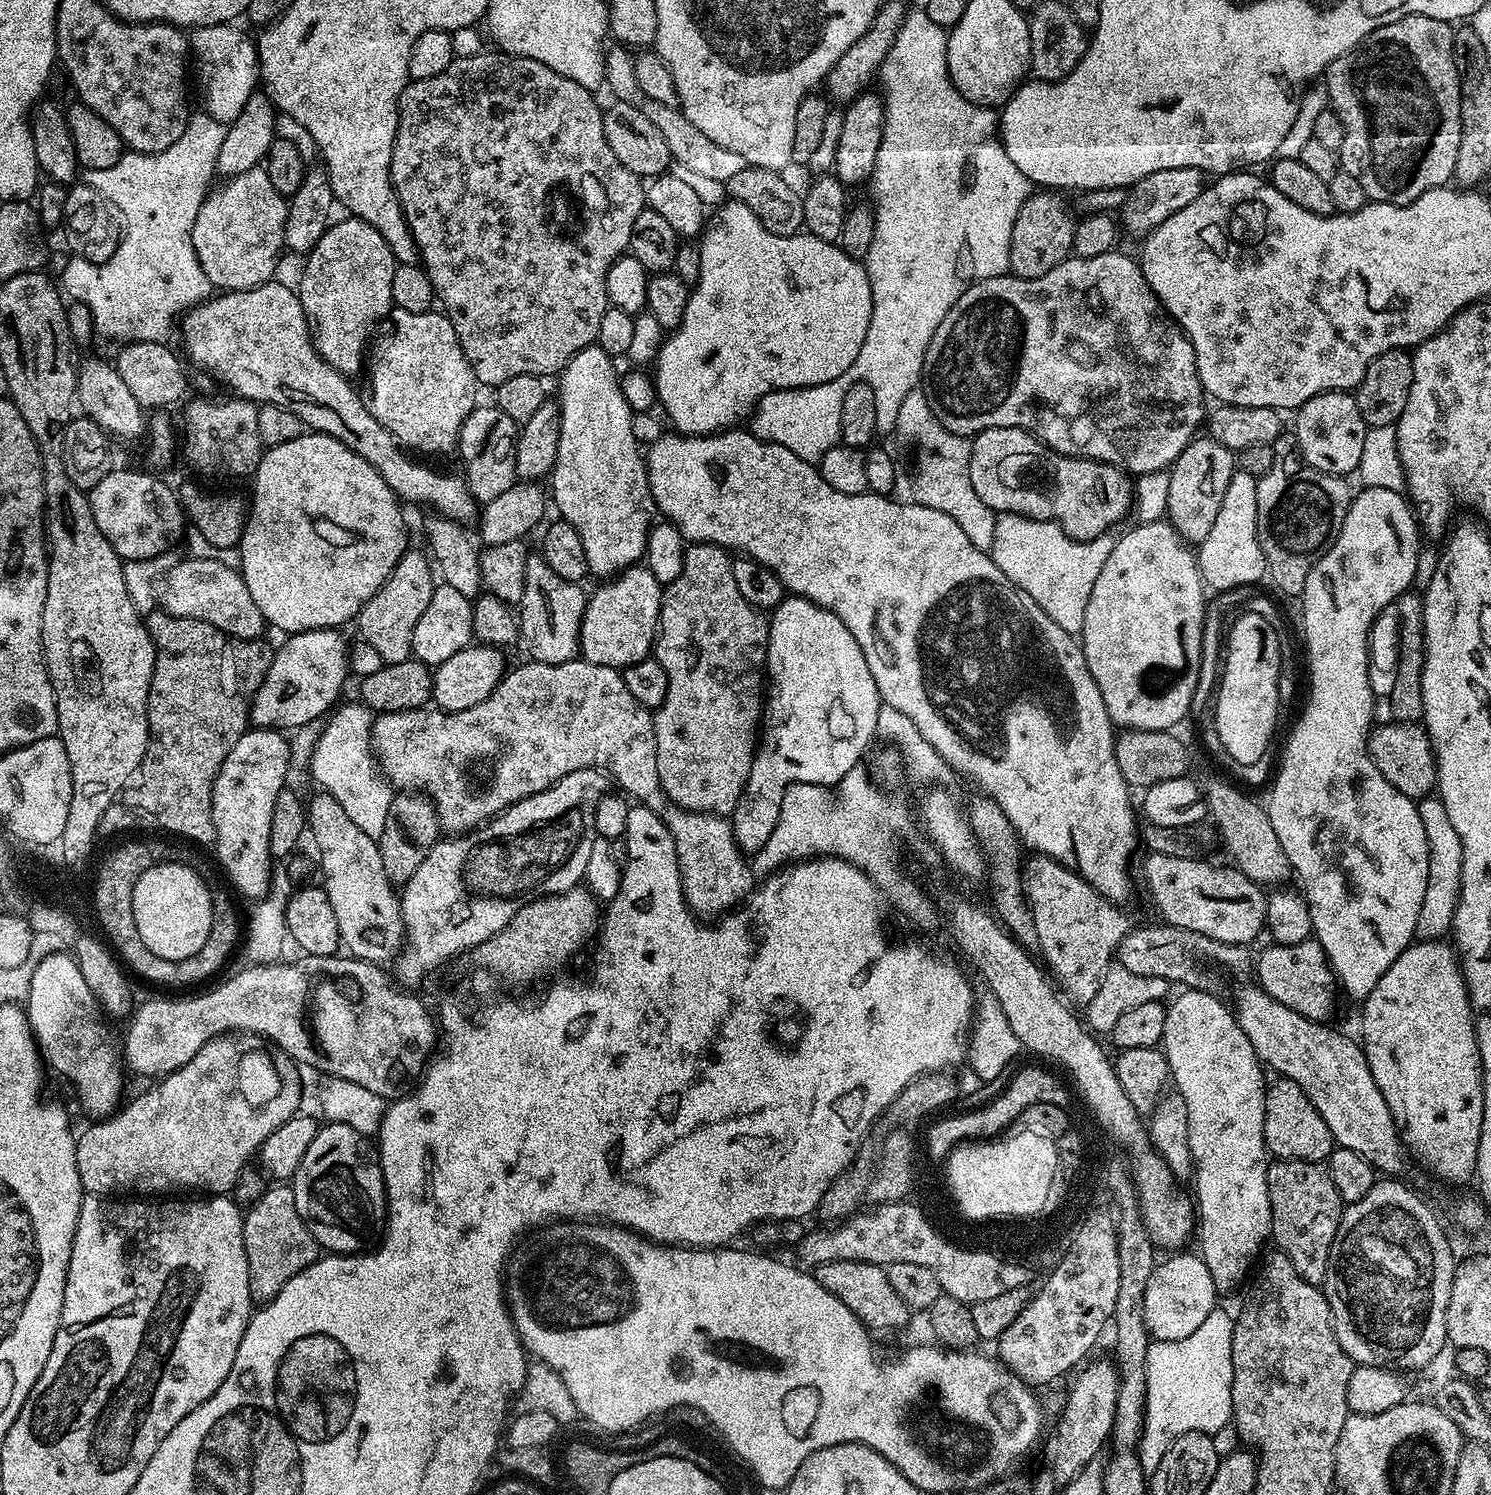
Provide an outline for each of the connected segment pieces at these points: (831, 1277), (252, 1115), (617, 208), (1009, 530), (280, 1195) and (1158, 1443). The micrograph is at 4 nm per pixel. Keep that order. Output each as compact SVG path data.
M826 1262L825 1264L815 1265L814 1275L846 1310L850 1310L869 1330L877 1333L884 1332L887 1328L904 1328L908 1324L910 1309L902 1298L898 1298L894 1286L890 1286L890 1278L887 1271L881 1265L871 1264L870 1262Z
M236 1034L217 1036L215 1040L206 1042L202 1050L186 1066L174 1070L169 1076L163 1077L153 1088L145 1090L141 1096L136 1096L128 1105L112 1113L111 1116L101 1119L99 1122L92 1122L92 1125L76 1136L76 1165L78 1166L78 1178L81 1189L85 1193L101 1198L160 1198L165 1194L228 1194L237 1187L241 1172L245 1171L248 1159L259 1153L261 1146L290 1118L301 1111L300 1108L300 1072L301 1069L295 1063L285 1063L284 1073L280 1073L278 1065L272 1061L268 1052L259 1052L256 1048L247 1048L241 1037Z
M481 50L473 56L458 56L450 66L434 78L409 79L400 95L400 117L390 162L392 188L404 211L406 222L416 239L424 272L436 291L436 299L448 321L458 334L458 342L470 362L472 372L481 385L499 386L506 378L530 374L541 378L555 377L583 348L593 347L599 334L599 320L610 307L606 294L606 274L619 256L628 252L630 230L634 218L645 211L646 188L641 177L634 175L610 150L604 133L604 113L596 105L597 97L590 90L554 74L550 66L542 66L534 58L509 56L499 50Z
M1004 514L996 521L994 542L990 553L992 560L1006 574L1010 583L1018 585L1062 630L1073 634L1083 633L1086 602L1090 590L1102 571L1102 562L1110 558L1116 540L1105 534L1093 540L1070 538L1052 520L1032 520L1028 516Z
M276 1182L265 1187L253 1204L256 1205L244 1212L244 1245L250 1270L250 1294L257 1305L263 1306L280 1293L294 1274L319 1260L322 1249L314 1234L310 1234L306 1222L302 1222L298 1206L294 1206L291 1183Z
M1217 1306L1213 1308L1212 1313L1206 1318L1206 1322L1202 1322L1202 1326L1198 1326L1198 1330L1194 1330L1194 1334L1190 1334L1181 1340L1152 1340L1148 1345L1148 1353L1146 1354L1146 1406L1144 1407L1144 1431L1140 1433L1140 1442L1138 1445L1138 1455L1140 1465L1143 1466L1145 1473L1151 1474L1158 1466L1158 1462L1162 1462L1162 1454L1164 1451L1176 1441L1179 1436L1187 1432L1207 1432L1216 1434L1219 1428L1229 1427L1232 1419L1232 1321L1231 1315L1227 1316L1222 1310L1223 1307Z

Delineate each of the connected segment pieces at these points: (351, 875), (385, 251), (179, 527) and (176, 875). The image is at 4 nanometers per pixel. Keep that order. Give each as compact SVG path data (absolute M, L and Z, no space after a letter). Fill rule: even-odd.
M316 794L312 801L308 800L307 804L307 831L312 832L312 840L316 843L316 852L320 855L320 866L324 870L324 881L322 887L324 893L330 898L330 906L334 906L334 918L338 918L338 934L340 935L340 943L351 955L358 960L369 960L371 964L383 965L384 960L391 961L400 955L400 949L404 946L404 919L402 918L402 910L400 909L400 897L397 889L390 882L390 878L386 878L386 866L382 866L382 854L377 841L370 838L370 834L362 834L362 830L358 830L358 826L354 826L354 821L346 814L346 810L342 810L342 806L338 806L338 802L333 796L327 794Z
M337 219L329 223L322 238L318 238L311 252L307 253L305 260L308 261L305 262L304 273L300 276L298 295L302 302L302 310L306 314L308 333L312 335L312 345L326 363L334 366L334 370L352 378L364 360L364 343L368 340L368 331L375 326L379 316L387 317L394 307L390 282L394 282L397 262L390 246L386 246L386 238L382 238L382 234L378 234L378 230L370 226L370 222L347 219Z
M120 466L113 467L110 474L106 474L106 478L102 478L102 482L98 482L98 486L94 486L87 492L88 501L90 502L90 510L94 514L94 522L98 522L98 530L102 530L102 534L106 538L106 542L110 542L110 546L114 546L114 550L120 555L121 560L127 562L130 560L146 560L154 559L157 556L161 556L167 553L172 547L171 544L176 539L183 537L186 532L186 517L183 508L180 504L180 497L177 489L171 488L168 484L163 484L156 476L151 476L148 472L135 472L132 468L120 468Z
M187 862L153 863L134 886L134 922L150 954L167 960L190 958L198 954L198 950L206 946L206 938L210 938L212 890Z

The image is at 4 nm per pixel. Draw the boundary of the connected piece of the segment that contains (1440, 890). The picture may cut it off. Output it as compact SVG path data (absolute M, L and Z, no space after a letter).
M1439 798L1421 799L1418 807L1422 826L1426 826L1428 877L1426 878L1426 898L1422 898L1422 910L1418 910L1416 936L1420 940L1439 940L1452 932L1452 919L1460 897L1462 842L1458 838L1458 830L1454 830L1454 825L1450 822L1450 814L1446 814L1446 806Z

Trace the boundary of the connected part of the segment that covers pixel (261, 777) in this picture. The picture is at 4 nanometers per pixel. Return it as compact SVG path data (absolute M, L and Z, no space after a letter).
M253 727L234 742L234 750L226 756L212 787L212 821L216 831L214 856L223 875L224 872L228 875L227 883L233 889L236 887L248 902L264 897L272 881L271 819L274 802L289 779L290 766L291 750L287 735L275 728Z

